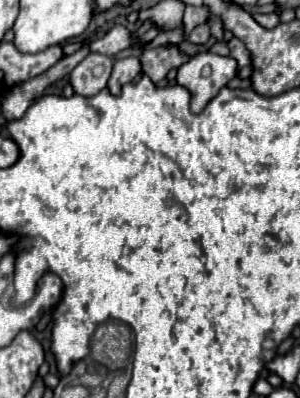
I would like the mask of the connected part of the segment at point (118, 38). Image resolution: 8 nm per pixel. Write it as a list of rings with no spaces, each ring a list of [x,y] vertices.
[[[115,25],[105,37],[89,41],[87,45],[89,45],[89,51],[113,57],[113,53],[119,53],[125,47],[131,45],[131,35],[129,35],[129,31],[123,25]]]

